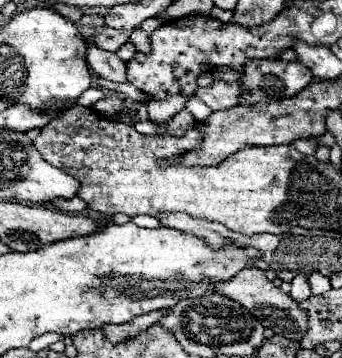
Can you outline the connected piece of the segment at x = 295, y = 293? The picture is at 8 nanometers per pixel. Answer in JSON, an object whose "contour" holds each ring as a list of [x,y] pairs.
{"contour":[[[297,275],[295,279],[291,281],[291,297],[293,299],[307,299],[309,295],[311,295],[311,291],[309,291],[307,277]]]}

